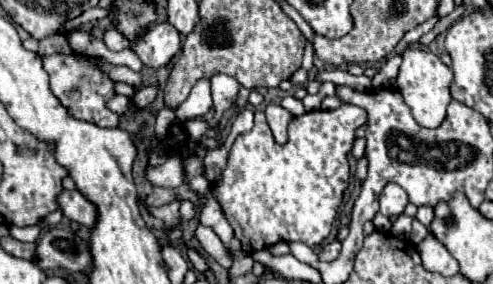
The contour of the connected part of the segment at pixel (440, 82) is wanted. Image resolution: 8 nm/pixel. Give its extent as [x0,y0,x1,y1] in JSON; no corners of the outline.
[396,48,454,128]

